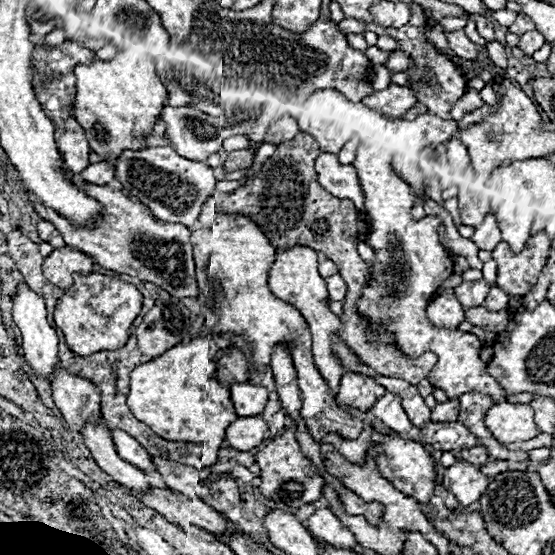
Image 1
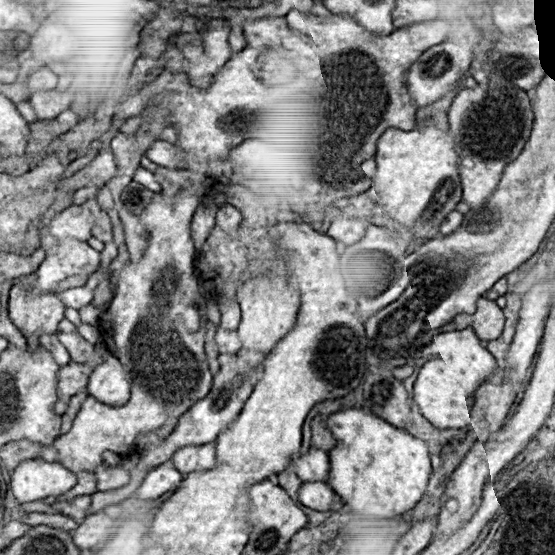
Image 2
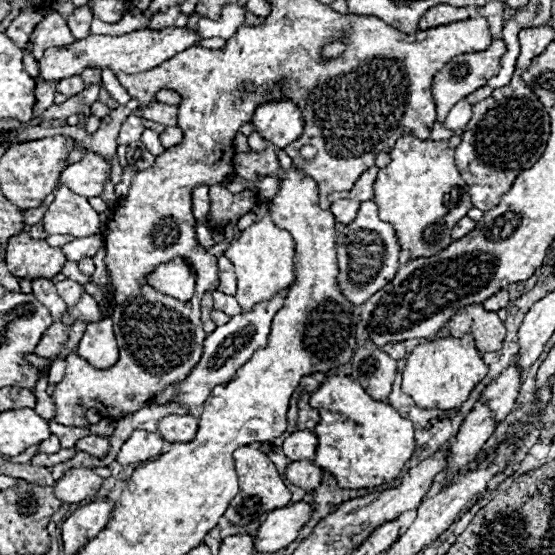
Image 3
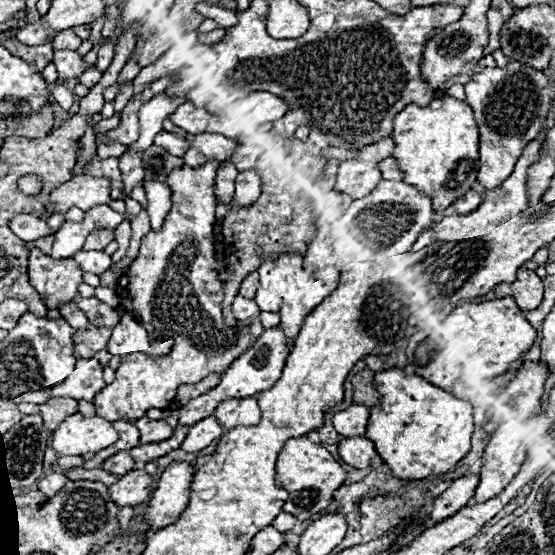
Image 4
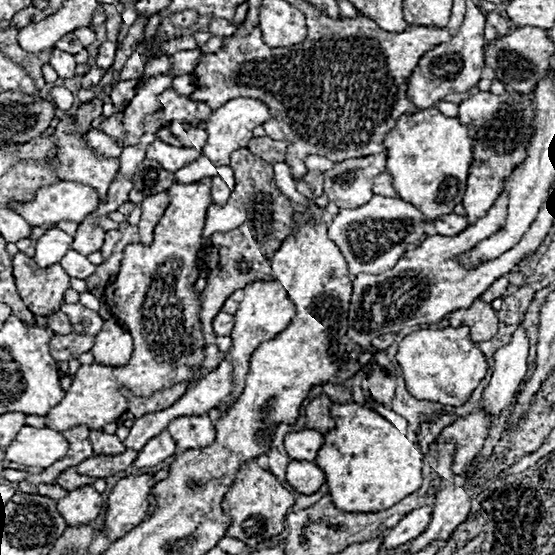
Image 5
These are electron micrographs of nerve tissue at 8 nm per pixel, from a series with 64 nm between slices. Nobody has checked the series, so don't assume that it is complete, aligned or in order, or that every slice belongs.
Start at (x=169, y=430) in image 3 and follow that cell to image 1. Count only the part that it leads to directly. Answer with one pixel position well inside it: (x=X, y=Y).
(x=357, y=391)

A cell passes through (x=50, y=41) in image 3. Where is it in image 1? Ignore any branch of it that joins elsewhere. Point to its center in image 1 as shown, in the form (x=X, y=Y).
(x=521, y=24)

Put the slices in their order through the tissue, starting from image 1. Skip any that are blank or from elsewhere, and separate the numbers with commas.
1, 5, 4, 2, 3

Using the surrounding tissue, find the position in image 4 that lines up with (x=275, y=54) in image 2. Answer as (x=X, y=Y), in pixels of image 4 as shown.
(x=285, y=6)

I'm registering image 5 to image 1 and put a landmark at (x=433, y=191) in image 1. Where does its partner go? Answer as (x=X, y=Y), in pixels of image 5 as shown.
(x=132, y=224)

